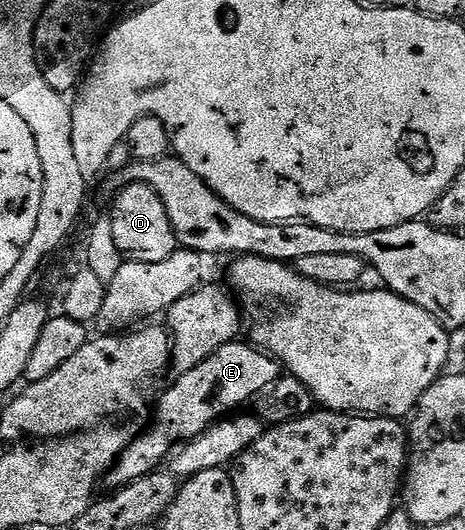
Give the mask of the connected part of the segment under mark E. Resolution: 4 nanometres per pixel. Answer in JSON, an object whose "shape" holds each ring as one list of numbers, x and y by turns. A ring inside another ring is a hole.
{"shape":[[250,342,226,343,201,365,182,372,179,380,164,393,155,407,155,420,144,435,136,434,122,457,107,472,106,486,125,487,141,477,153,474,168,462,169,456,188,439,195,439,213,423,230,416,242,403,250,404,255,396,280,378,281,367,266,351]]}

